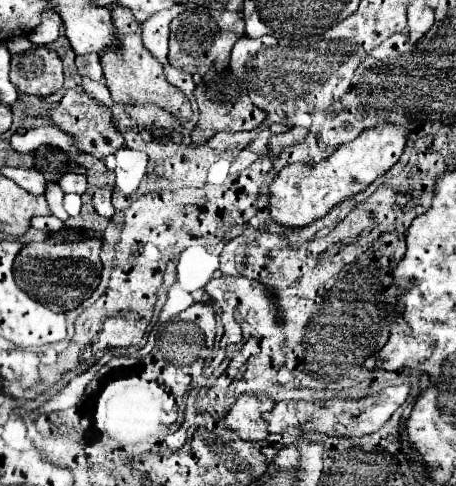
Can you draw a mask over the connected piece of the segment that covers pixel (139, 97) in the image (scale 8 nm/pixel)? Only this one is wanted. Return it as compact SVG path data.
M114 5L112 11L112 25L114 25L114 37L116 45L108 47L108 51L100 53L100 63L104 69L104 79L110 89L110 95L116 103L156 103L162 109L170 111L172 115L180 119L188 119L192 115L190 101L186 99L180 89L176 89L172 83L168 83L160 61L144 47L142 43L142 25L132 17L132 13L120 5Z

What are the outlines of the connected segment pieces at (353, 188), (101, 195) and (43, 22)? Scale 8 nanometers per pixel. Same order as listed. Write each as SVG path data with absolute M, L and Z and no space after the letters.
M378 123L364 129L354 141L348 141L330 157L316 165L286 165L270 187L270 215L286 227L304 227L324 217L340 201L364 191L376 177L384 175L402 155L406 127L396 123Z
M106 185L106 187L98 189L98 191L94 193L94 197L92 197L94 209L96 209L102 217L112 217L112 215L114 215L114 207L112 207L112 203L110 203L112 191L114 191L114 187L112 187L112 185Z
M52 9L44 11L42 17L40 17L40 25L36 29L42 31L42 45L52 43L58 37L58 29L60 29L60 17L58 17L58 13L52 11Z

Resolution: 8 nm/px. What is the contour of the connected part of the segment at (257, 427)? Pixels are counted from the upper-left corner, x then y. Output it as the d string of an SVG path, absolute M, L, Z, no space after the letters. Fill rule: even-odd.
M244 393L238 397L230 413L226 415L226 425L234 429L242 439L248 441L262 441L268 437L268 423L264 421L262 413L270 411L274 407L274 401L264 393Z

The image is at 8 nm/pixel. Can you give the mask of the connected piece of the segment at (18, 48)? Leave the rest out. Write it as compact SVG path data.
M20 35L20 37L10 37L8 39L8 51L10 53L22 53L22 51L28 51L32 47L30 39L26 35Z

